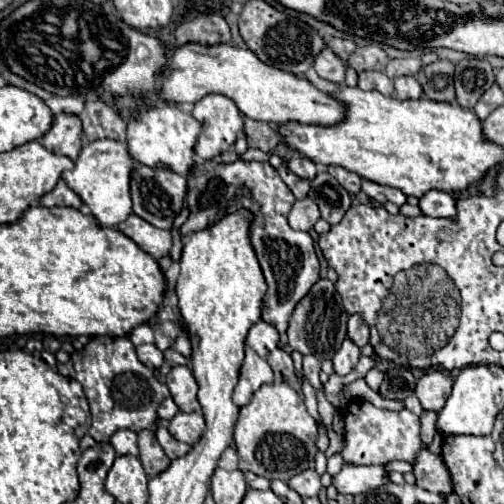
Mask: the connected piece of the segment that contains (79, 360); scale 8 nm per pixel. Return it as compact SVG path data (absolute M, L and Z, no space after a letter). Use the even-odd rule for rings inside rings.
M94 337L80 351L74 351L68 363L58 363L58 371L82 385L92 415L88 435L96 441L110 441L116 429L132 429L138 433L162 423L156 411L160 403L170 397L170 391L158 381L154 371L136 357L136 349L130 339Z

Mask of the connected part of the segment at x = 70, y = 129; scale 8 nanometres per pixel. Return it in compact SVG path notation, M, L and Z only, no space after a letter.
M58 113L52 119L52 127L40 139L40 143L58 155L76 159L82 149L82 121L72 113Z

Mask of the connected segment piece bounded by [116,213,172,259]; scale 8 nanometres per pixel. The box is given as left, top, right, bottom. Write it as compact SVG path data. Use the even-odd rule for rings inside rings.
M130 215L126 221L116 225L118 231L128 235L132 241L136 241L144 251L154 255L156 259L164 257L172 249L172 235L166 229L158 229L150 223L146 223L138 215Z

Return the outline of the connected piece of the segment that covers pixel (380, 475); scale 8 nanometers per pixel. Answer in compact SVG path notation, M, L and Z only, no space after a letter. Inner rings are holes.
M344 465L342 471L334 477L334 483L340 493L358 495L390 483L390 477L384 465Z

